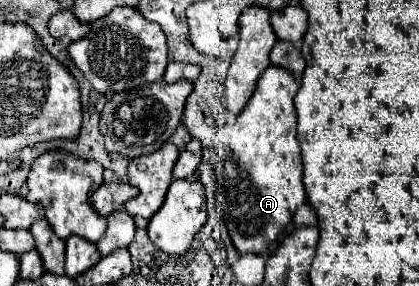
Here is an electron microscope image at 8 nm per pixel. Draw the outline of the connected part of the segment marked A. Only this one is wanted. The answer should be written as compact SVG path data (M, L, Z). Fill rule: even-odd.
M268 66L258 80L258 86L236 118L234 126L222 128L216 144L216 172L220 182L218 192L218 208L222 212L222 220L230 232L232 244L238 254L266 254L268 246L286 230L298 206L306 202L304 184L302 184L302 160L300 160L300 146L296 140L296 108L294 96L300 84L296 78L278 66Z

